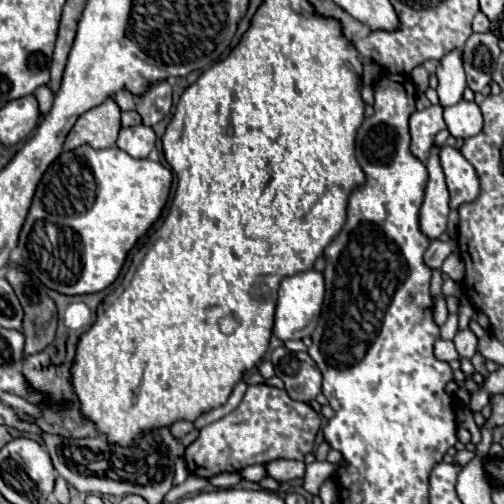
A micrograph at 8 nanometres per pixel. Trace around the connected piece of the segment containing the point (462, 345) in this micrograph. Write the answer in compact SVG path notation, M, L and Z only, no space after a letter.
M466 329L466 331L458 331L458 333L456 333L454 345L456 345L456 351L458 351L460 357L470 359L470 357L476 353L478 339L476 339L476 335L474 335L470 329Z

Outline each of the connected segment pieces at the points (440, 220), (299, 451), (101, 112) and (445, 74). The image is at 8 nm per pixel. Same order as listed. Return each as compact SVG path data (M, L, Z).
M438 147L432 149L426 167L428 167L428 185L420 207L420 231L432 241L446 231L448 211L450 211L448 207L450 195L438 161Z
M250 385L244 393L244 399L230 415L200 429L198 439L186 447L184 461L192 475L210 479L224 471L242 471L254 463L304 459L304 455L312 453L314 449L318 429L320 417L308 403L290 399L286 389Z
M108 97L102 105L92 107L78 117L64 141L64 151L76 149L76 145L84 143L92 145L94 149L112 147L116 145L120 127L120 107L114 97Z
M452 51L440 59L436 77L438 77L436 93L438 93L440 105L442 107L456 105L462 99L462 93L466 89L466 77L464 77L462 61L460 61L460 51Z

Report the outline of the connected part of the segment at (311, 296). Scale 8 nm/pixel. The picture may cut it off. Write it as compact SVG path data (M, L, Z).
M310 269L310 271L296 273L292 277L286 277L280 283L272 333L280 341L310 337L312 331L316 329L316 323L318 323L318 317L320 317L320 311L322 311L322 301L324 301L324 275L322 273Z

